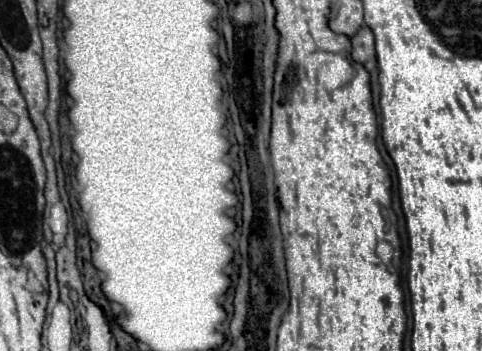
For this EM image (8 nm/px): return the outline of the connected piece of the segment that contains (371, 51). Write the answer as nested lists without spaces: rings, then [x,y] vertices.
[[[363,26],[359,32],[353,36],[353,52],[351,52],[355,62],[365,64],[369,70],[375,66],[375,38],[371,28]]]

